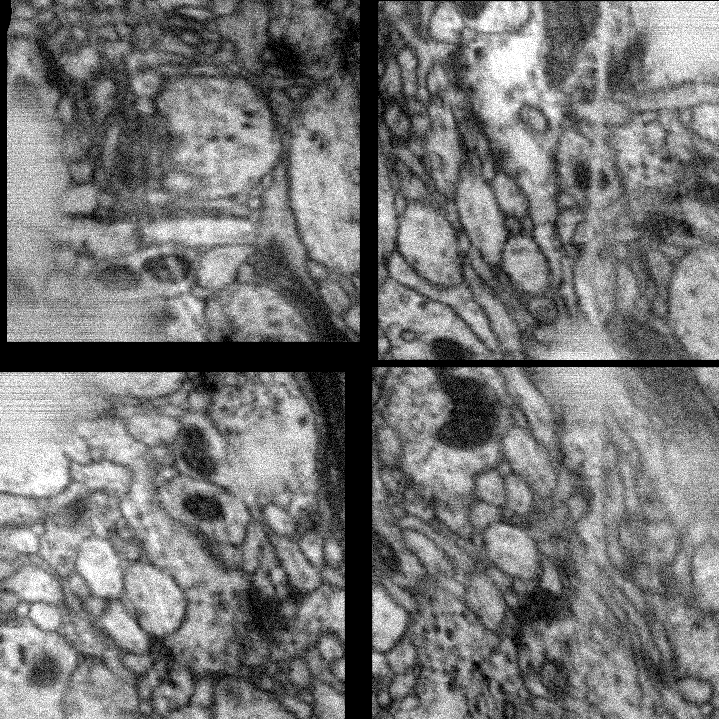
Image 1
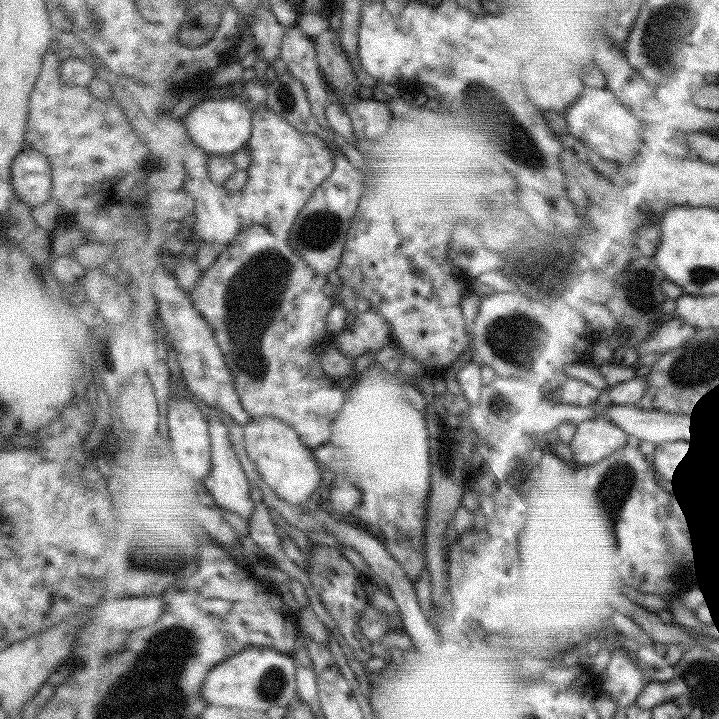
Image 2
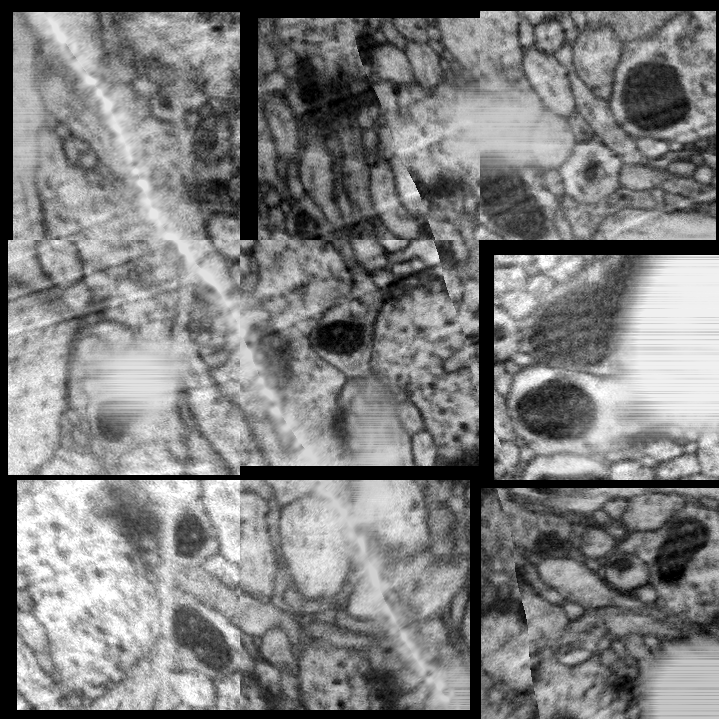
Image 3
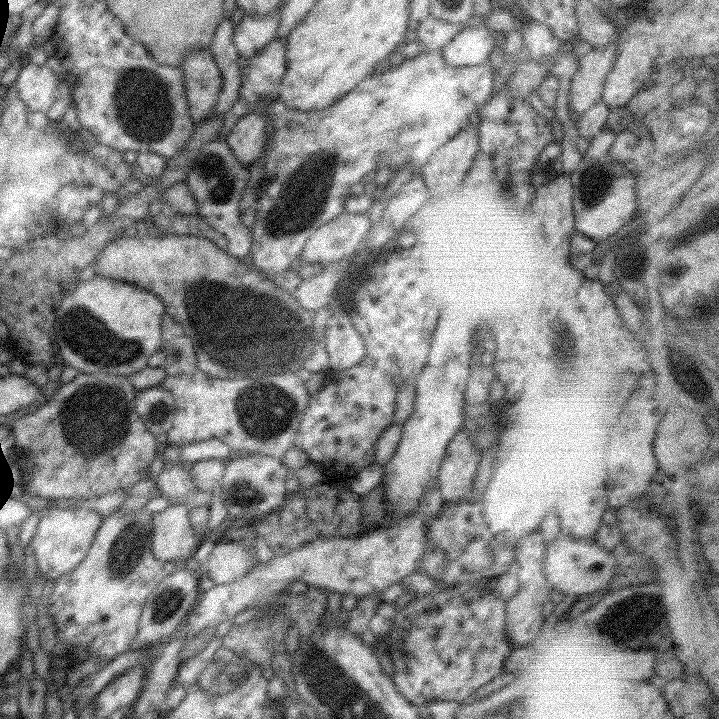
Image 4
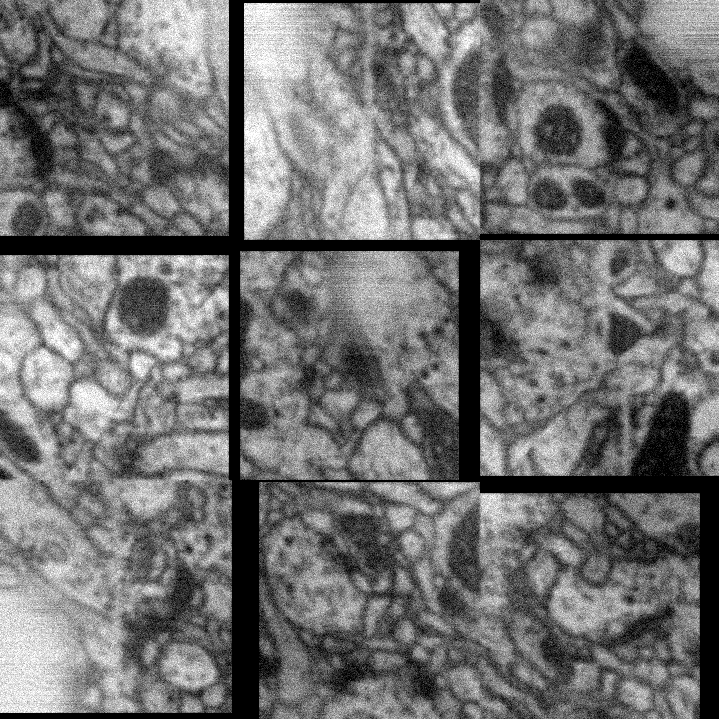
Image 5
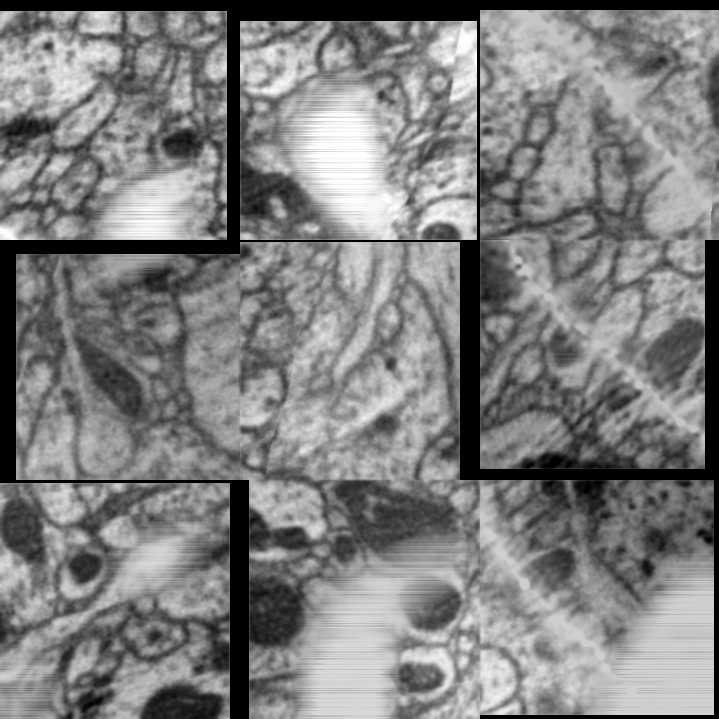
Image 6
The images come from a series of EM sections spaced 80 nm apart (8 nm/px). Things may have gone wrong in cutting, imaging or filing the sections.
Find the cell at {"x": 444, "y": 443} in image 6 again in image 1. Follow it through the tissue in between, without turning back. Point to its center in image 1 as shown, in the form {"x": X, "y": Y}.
{"x": 712, "y": 580}

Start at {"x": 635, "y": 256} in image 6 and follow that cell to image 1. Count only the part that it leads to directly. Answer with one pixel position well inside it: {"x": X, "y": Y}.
{"x": 117, "y": 626}

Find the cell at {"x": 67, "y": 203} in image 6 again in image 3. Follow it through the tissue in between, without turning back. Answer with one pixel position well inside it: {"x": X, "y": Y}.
{"x": 367, "y": 249}

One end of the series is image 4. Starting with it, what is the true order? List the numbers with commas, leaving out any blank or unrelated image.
4, 6, 3, 2, 5, 1

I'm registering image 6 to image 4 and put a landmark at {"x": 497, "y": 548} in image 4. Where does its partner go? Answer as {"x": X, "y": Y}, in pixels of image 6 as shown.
{"x": 390, "y": 29}

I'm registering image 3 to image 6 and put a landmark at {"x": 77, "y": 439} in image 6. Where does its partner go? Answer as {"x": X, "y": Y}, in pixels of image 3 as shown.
{"x": 181, "y": 468}

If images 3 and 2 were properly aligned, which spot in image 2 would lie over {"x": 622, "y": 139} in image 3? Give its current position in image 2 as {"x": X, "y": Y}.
{"x": 637, "y": 88}

